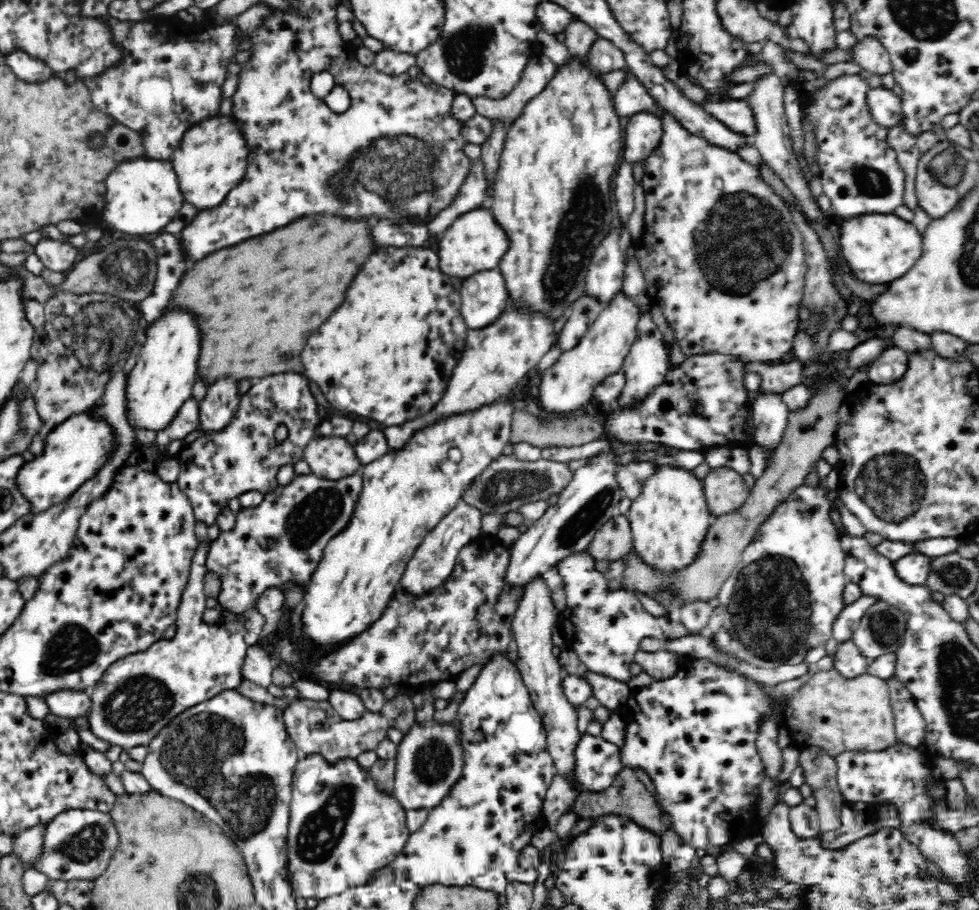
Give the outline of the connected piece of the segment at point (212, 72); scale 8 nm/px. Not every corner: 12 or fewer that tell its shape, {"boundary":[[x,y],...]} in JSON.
{"boundary":[[108,19],[122,65],[92,102],[170,160],[220,115],[234,21],[172,44],[161,20]]}

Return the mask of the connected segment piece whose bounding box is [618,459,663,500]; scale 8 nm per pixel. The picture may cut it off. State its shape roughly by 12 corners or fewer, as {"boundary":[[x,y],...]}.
{"boundary":[[651,460],[629,462],[618,472],[626,496],[642,495],[644,482],[663,466]]}

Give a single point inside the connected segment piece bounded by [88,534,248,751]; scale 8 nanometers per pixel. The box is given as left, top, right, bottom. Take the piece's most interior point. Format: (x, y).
(142, 693)

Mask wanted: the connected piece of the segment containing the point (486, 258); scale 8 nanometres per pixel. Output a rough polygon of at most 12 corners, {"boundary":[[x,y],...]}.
{"boundary":[[489,209],[454,220],[438,242],[444,274],[498,268],[506,234]]}

